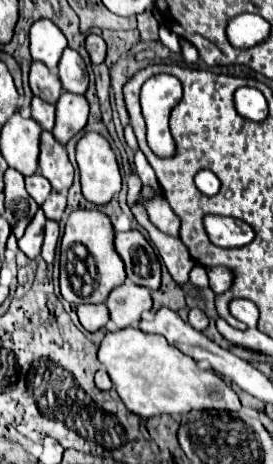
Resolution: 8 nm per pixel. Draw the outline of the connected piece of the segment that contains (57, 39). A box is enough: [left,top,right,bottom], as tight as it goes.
[29,18,67,72]

